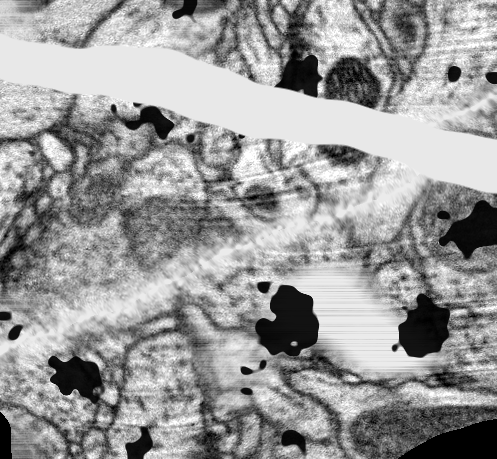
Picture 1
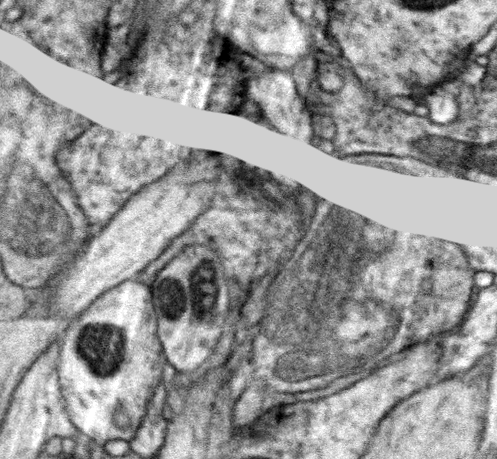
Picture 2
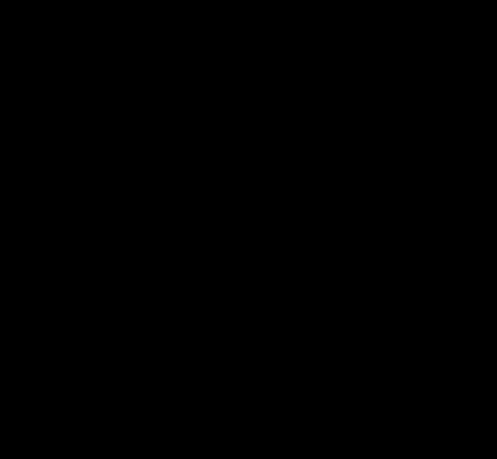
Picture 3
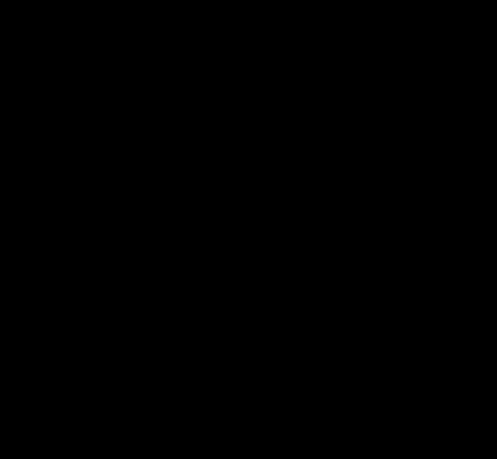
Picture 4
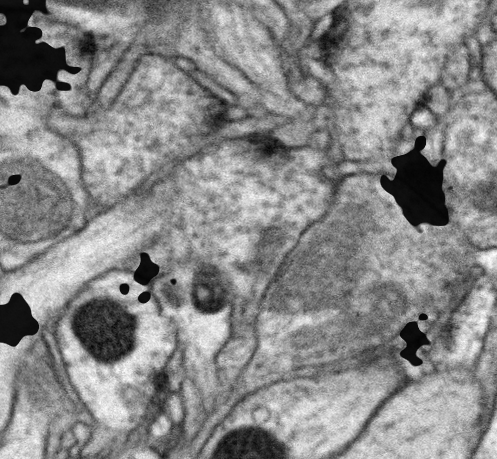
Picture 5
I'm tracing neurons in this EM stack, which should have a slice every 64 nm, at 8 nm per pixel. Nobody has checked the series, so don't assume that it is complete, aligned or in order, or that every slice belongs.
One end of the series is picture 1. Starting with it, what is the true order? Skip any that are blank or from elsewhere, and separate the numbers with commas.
1, 5, 2

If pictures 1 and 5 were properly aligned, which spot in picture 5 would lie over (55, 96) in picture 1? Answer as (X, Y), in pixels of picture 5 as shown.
(388, 421)

